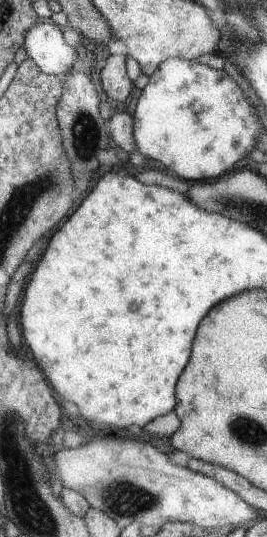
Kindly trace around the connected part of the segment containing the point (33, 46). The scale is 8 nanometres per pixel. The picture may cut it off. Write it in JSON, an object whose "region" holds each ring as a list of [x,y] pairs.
{"region":[[[44,20],[37,22],[27,29],[22,45],[28,57],[36,61],[43,72],[61,78],[76,66],[82,66],[83,55],[80,47],[71,47],[65,42],[63,29]]]}

